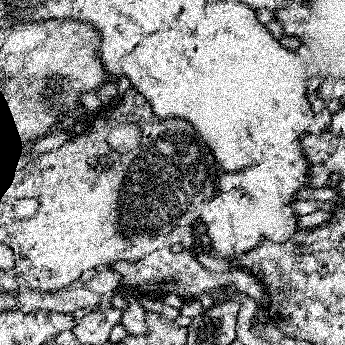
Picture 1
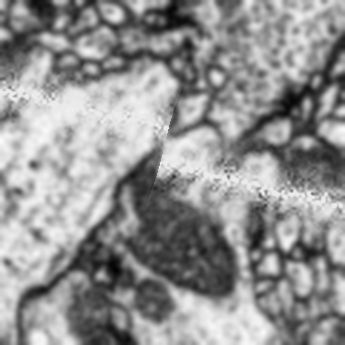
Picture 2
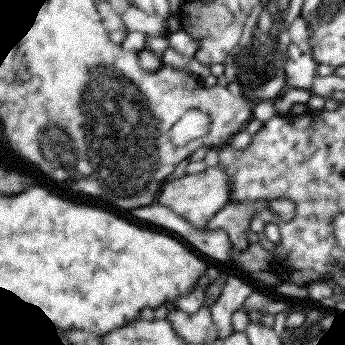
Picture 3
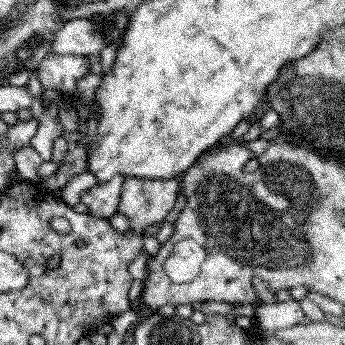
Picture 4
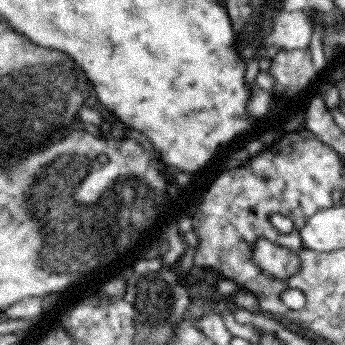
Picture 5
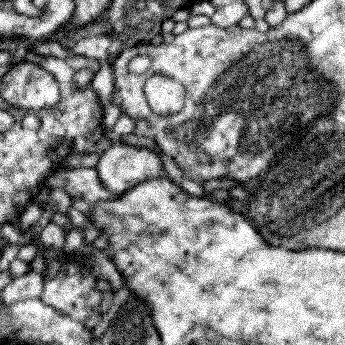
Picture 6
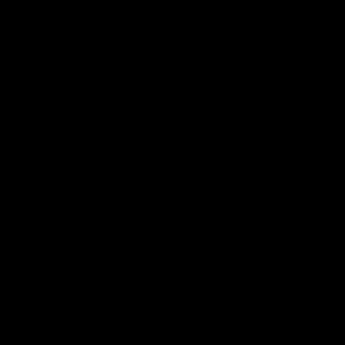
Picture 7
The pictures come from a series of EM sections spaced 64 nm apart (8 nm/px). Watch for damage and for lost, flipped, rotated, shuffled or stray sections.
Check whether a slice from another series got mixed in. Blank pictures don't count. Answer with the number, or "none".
none

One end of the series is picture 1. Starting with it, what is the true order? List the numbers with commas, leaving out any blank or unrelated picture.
1, 2, 3, 4, 5, 6

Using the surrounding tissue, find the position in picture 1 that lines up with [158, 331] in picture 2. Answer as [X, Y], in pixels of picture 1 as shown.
[69, 168]

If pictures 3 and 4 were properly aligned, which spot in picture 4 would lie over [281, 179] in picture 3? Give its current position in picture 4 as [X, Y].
[82, 268]

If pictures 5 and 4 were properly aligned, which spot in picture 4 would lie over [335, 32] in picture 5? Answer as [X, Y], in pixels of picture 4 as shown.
[17, 44]

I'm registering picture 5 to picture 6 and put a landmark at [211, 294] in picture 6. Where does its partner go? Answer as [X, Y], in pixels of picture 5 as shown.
[158, 39]

